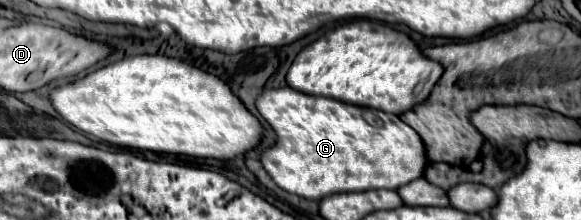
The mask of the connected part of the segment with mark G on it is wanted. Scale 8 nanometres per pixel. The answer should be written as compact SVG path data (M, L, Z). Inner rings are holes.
M292 87L268 89L256 99L256 107L262 119L276 131L278 143L262 153L262 165L278 187L304 199L320 201L334 193L354 193L368 189L400 189L402 185L424 175L428 165L426 149L420 135L406 125L398 115L378 111L382 119L380 127L370 125L364 119L364 109L358 105L342 103L330 97L314 97L300 93Z

